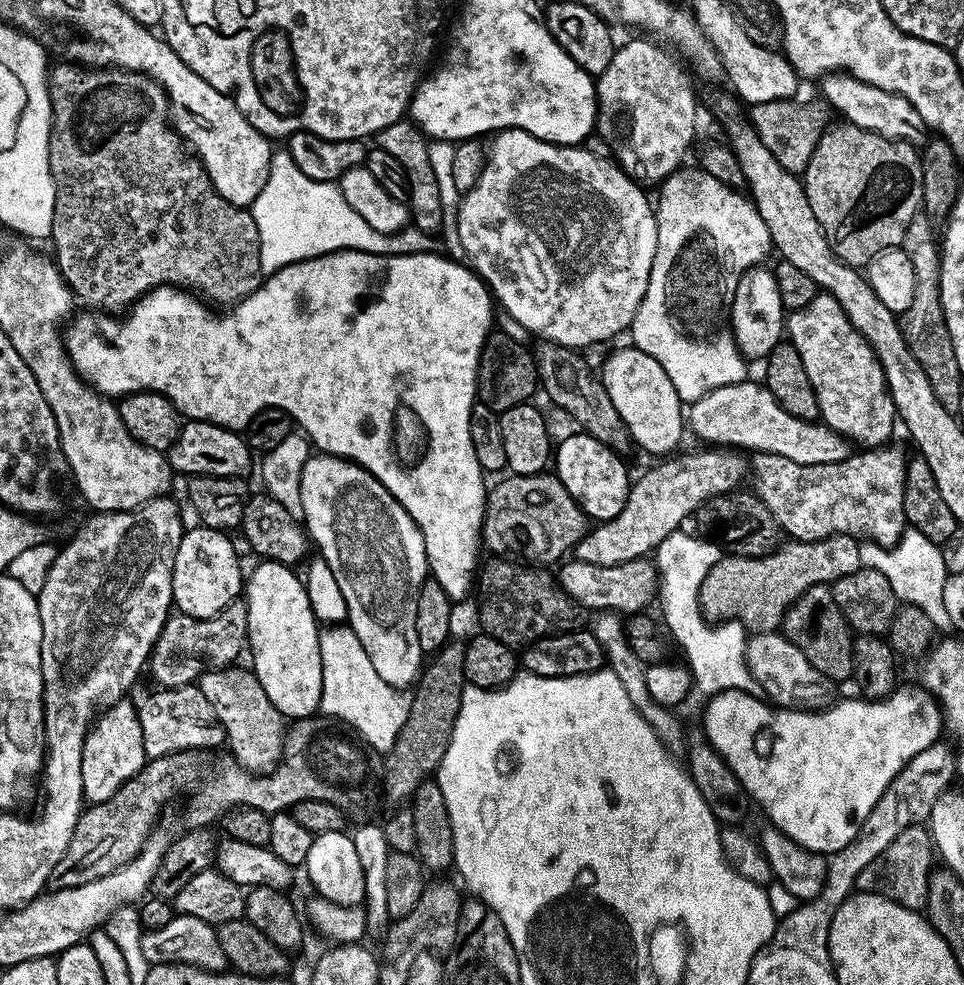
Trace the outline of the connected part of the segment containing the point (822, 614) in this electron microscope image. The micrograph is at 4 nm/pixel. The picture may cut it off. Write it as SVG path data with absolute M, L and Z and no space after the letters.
M819 584L814 586L810 590L803 592L794 601L792 607L788 609L788 613L784 615L782 634L790 642L794 642L794 646L798 646L802 650L802 654L806 654L806 658L810 658L810 666L816 667L825 681L844 680L852 676L852 642L854 633L848 627L844 615L838 610L838 602L834 602L832 589L829 585Z

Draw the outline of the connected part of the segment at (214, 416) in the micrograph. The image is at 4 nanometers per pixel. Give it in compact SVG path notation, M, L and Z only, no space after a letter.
M346 250L322 254L280 268L277 272L271 273L261 283L260 288L254 290L254 294L231 305L227 310L217 310L203 299L197 298L191 291L181 290L176 286L153 288L131 305L123 318L99 310L84 310L81 316L73 315L63 338L64 348L68 351L68 357L77 374L91 388L109 398L123 398L135 392L157 392L174 402L181 417L205 420L233 430L247 428L254 414L267 408L286 410L295 427L307 436L315 447L317 444L320 447L317 449L323 455L340 456L344 460L361 464L370 474L374 474L374 478L378 478L378 482L382 482L382 486L386 486L386 490L390 490L390 494L394 494L394 498L404 507L406 514L410 514L410 518L414 518L414 522L420 527L431 579L436 580L438 586L442 586L442 590L446 590L453 602L460 602L467 598L471 588L473 591L474 581L478 576L478 565L481 563L486 474L478 466L478 458L474 458L474 446L470 442L470 410L477 399L476 371L480 365L480 355L484 343L493 331L492 304L494 308L494 297L488 285L467 263L459 259L451 259L436 252L379 256L369 252Z

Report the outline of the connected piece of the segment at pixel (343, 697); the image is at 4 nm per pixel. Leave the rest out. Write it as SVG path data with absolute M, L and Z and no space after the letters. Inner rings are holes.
M347 626L325 627L320 633L320 653L322 654L320 712L341 725L349 724L357 732L355 735L369 749L372 747L381 754L391 752L408 717L409 697L403 691L382 682L382 678L378 678L378 670L374 670L370 658L366 658L362 642L358 642L352 629Z

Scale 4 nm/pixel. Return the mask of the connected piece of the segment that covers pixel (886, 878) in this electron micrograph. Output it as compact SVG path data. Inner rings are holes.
M921 825L910 826L858 874L855 887L890 898L907 908L923 909L928 902L928 883L934 871L932 856L934 860L932 833Z

